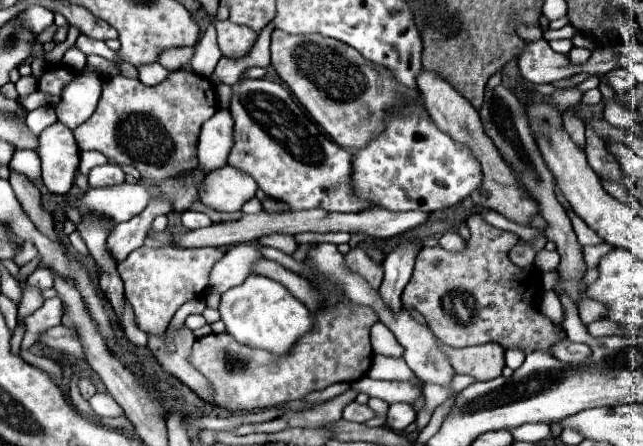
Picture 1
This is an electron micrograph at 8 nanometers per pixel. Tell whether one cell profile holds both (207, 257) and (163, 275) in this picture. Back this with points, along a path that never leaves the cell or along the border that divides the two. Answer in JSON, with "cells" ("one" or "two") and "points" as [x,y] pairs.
{"cells":"one","points":[[186,270]]}

